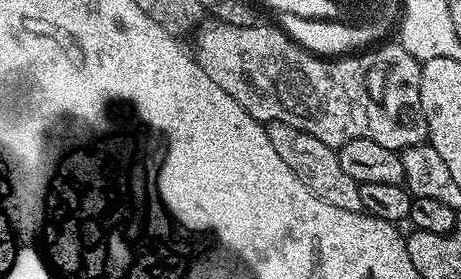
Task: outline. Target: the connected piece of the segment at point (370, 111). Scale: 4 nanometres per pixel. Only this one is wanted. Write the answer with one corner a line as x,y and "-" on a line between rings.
207,23
194,34
194,37
195,49
193,48
193,56
205,71
205,75
209,75
209,79
213,79
213,83
217,83
221,87
221,91
225,91
225,95
230,97
230,100
234,101
236,106
251,118
252,122
270,123
276,121
277,123
285,123
289,127
297,127
297,131
305,131
309,135
313,135
313,139
321,139
321,143
332,147
349,143
349,139
373,139
373,143
381,143
381,147
402,151
414,145
422,145
427,141
425,111
421,111
421,71
423,66
413,55
409,55
409,51
405,51
403,45
398,43
392,43
392,45
380,44
378,47
371,47
354,55
328,59
326,57
316,57
314,53
303,49
297,42
292,41
283,32
282,28
275,26
274,29
273,26
262,25
262,23
256,23
249,27

